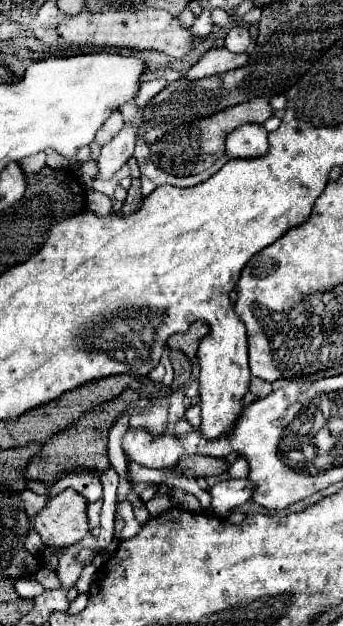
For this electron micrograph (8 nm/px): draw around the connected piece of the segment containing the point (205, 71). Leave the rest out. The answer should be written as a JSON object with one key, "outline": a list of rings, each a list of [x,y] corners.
{"outline":[[[217,47],[217,49],[207,51],[187,71],[187,79],[203,79],[203,77],[211,77],[215,73],[227,73],[231,69],[245,67],[247,61],[249,61],[249,55],[247,53],[231,53],[225,47]]]}

